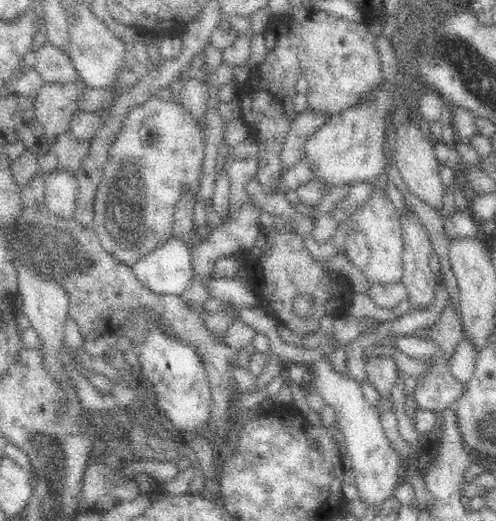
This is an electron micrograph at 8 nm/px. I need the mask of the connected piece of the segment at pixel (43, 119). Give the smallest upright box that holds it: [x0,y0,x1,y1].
[33,81,85,148]

